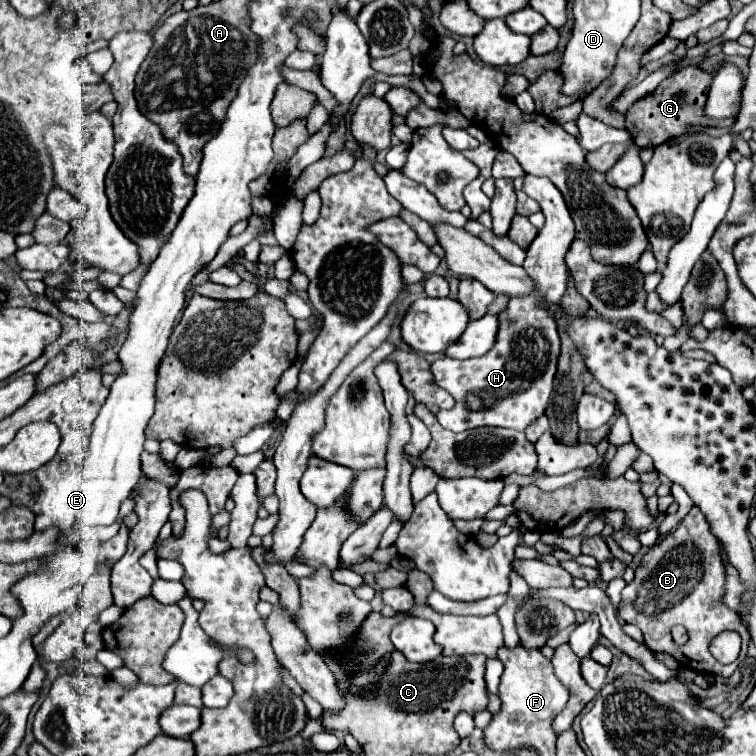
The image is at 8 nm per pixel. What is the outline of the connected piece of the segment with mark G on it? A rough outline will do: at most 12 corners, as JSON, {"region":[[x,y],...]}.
{"region":[[688,65],[626,111],[638,147],[658,147],[704,115],[710,73]]}

